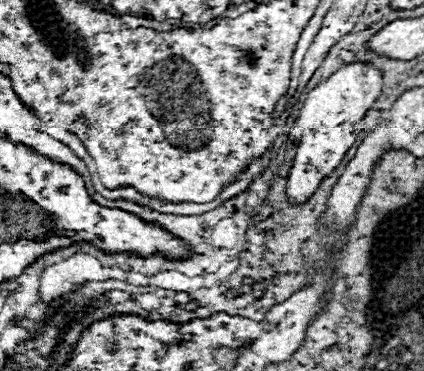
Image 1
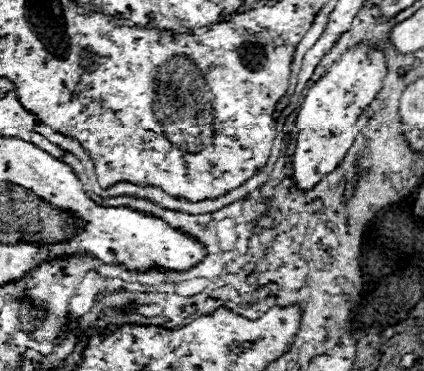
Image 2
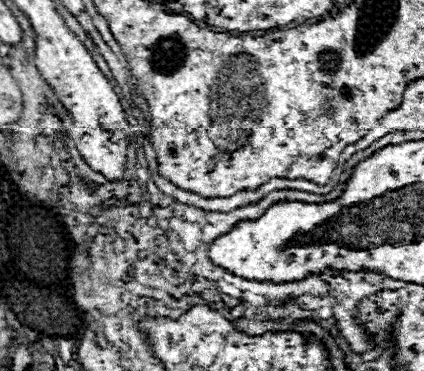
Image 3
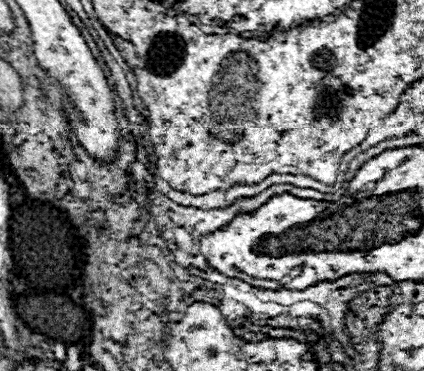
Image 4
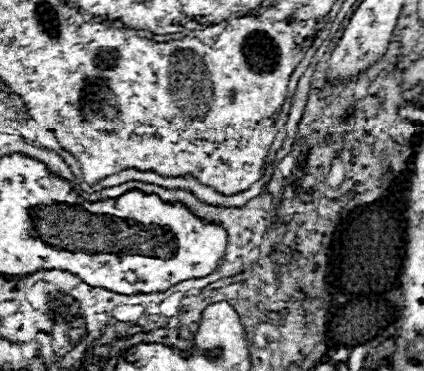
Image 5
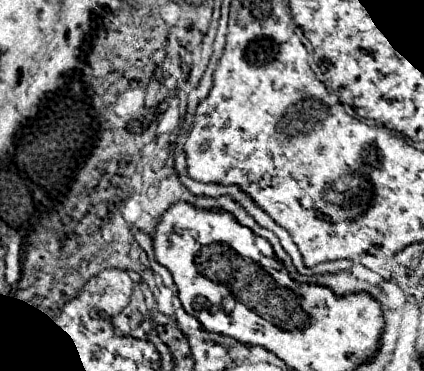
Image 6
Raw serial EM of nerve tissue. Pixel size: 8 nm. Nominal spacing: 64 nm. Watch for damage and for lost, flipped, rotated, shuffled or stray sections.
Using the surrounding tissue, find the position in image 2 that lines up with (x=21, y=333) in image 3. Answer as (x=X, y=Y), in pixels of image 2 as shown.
(x=402, y=333)

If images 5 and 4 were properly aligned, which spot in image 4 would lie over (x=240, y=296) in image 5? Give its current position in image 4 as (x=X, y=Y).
(x=183, y=296)

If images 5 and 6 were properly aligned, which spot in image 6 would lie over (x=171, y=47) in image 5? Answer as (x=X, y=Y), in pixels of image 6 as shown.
(x=333, y=109)

